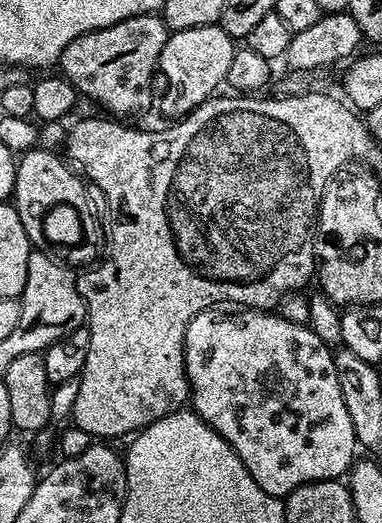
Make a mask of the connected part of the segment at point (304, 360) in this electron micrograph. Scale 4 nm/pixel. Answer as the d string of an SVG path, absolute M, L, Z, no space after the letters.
M208 310L197 314L189 322L187 333L183 339L183 362L187 369L187 383L189 385L189 404L194 412L245 462L245 470L253 474L253 482L265 490L265 494L287 497L290 492L297 490L297 486L317 482L318 480L338 480L348 475L349 469L357 459L357 441L355 427L349 422L349 410L345 410L345 398L341 398L341 386L337 382L335 357L332 349L327 346L306 324L294 324L284 316L271 310Z

